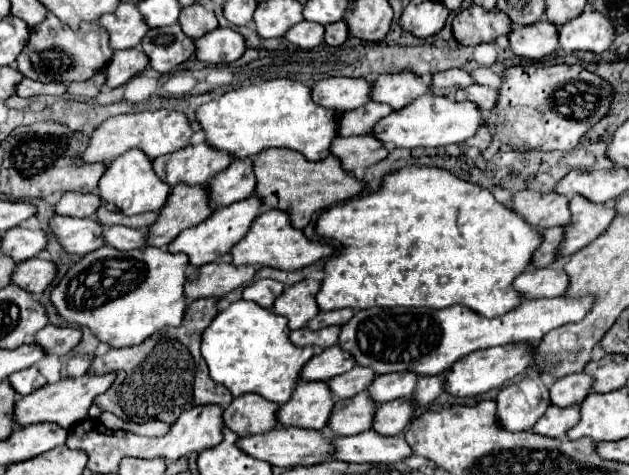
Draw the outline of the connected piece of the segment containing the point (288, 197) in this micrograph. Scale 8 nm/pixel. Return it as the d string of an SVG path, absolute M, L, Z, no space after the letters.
M268 148L260 152L254 158L254 174L258 180L256 196L260 196L264 204L288 212L290 222L300 230L308 226L312 214L358 196L366 186L364 180L358 180L350 172L342 170L342 164L338 164L336 156L310 162L304 156L298 156L298 152L286 152L286 148Z

